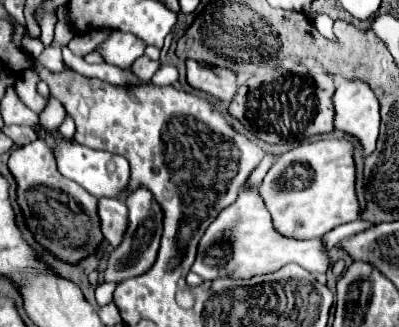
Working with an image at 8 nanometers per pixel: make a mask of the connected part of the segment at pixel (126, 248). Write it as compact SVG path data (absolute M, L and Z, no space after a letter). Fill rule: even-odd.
M141 186L127 198L127 206L129 206L127 236L123 238L123 244L111 250L109 254L109 262L103 272L105 282L123 282L133 276L141 276L155 262L155 256L159 250L159 242L163 234L163 210L159 202L153 198L153 194L145 186Z

